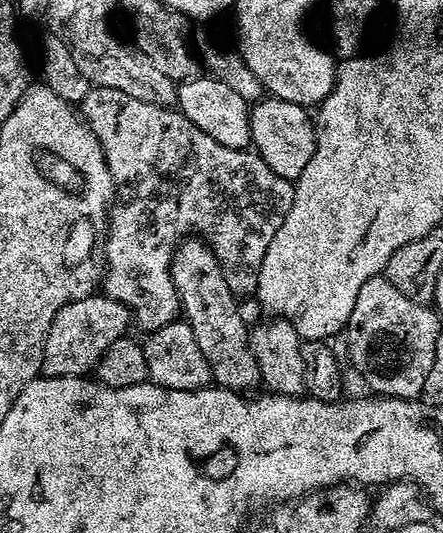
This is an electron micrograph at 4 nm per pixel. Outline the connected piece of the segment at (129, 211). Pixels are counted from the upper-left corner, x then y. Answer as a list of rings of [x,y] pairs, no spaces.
[[[93,86],[86,93],[84,100],[78,105],[78,111],[86,120],[89,129],[94,133],[94,137],[98,137],[98,141],[102,145],[102,153],[106,157],[106,165],[112,174],[113,184],[118,188],[118,201],[111,204],[110,218],[106,223],[106,228],[108,227],[108,240],[105,243],[103,240],[102,243],[104,259],[108,262],[108,276],[106,273],[102,279],[103,294],[116,299],[121,305],[127,307],[135,326],[137,323],[144,330],[144,333],[151,333],[162,329],[167,323],[177,322],[182,308],[180,305],[180,295],[176,292],[176,286],[172,280],[172,253],[174,244],[177,242],[176,235],[180,235],[179,237],[196,236],[208,244],[209,249],[214,253],[214,257],[222,269],[222,273],[226,277],[226,285],[230,285],[233,295],[237,297],[243,297],[243,295],[249,295],[249,297],[255,296],[256,277],[260,273],[262,257],[266,257],[266,249],[270,245],[270,241],[274,241],[274,233],[278,233],[282,221],[286,221],[286,213],[290,213],[292,202],[296,196],[293,180],[278,177],[278,173],[274,173],[274,169],[270,169],[270,165],[266,165],[264,158],[256,154],[255,150],[245,149],[239,151],[214,141],[214,137],[202,133],[202,129],[198,129],[198,125],[194,125],[194,121],[187,119],[178,109],[159,107],[158,105],[150,105],[146,101],[129,99],[126,93],[122,93],[113,87]]]

